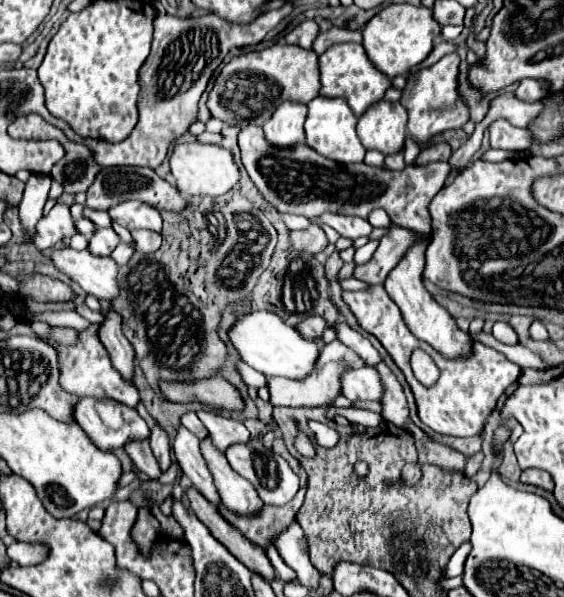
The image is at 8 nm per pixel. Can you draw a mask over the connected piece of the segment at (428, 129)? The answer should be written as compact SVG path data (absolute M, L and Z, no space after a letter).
M449 53L435 65L427 69L419 69L417 73L409 75L407 85L401 91L399 103L409 113L407 129L409 129L409 137L415 143L423 145L447 129L461 129L469 121L469 107L459 97L457 75L459 75L459 55L457 53Z

